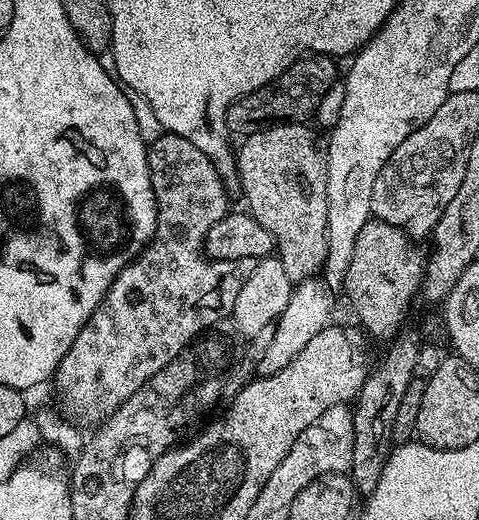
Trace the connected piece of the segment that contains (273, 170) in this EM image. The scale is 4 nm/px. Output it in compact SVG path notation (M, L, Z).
M271 123L256 128L235 153L237 186L251 214L275 240L275 253L293 283L316 276L327 258L327 159L303 123Z

